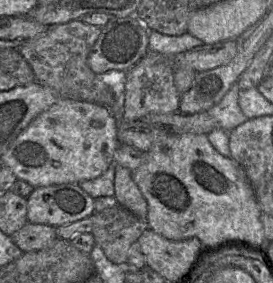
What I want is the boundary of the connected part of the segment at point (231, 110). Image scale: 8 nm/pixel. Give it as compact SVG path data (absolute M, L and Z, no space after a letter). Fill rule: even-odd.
M236 82L218 104L206 111L216 121L218 128L230 132L249 120L239 106L240 91Z

